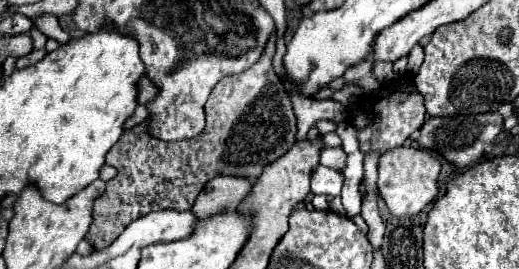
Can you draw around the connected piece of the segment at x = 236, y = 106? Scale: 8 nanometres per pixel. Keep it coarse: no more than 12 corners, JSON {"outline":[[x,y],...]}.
{"outline":[[263,56],[213,88],[205,130],[163,142],[133,126],[85,240],[189,210],[215,176],[257,180],[297,134]]}

